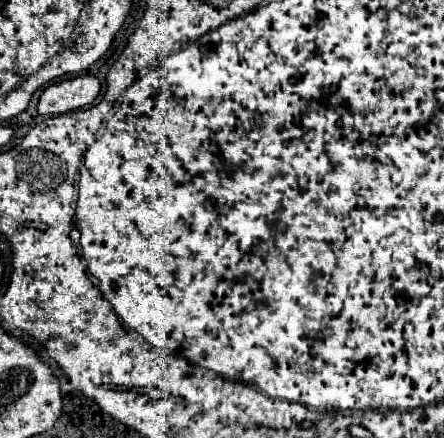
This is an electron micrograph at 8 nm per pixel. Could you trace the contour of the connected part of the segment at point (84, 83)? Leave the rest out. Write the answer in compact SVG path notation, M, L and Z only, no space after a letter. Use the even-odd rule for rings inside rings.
M77 76L71 80L63 80L47 86L41 92L37 110L43 116L71 112L91 104L99 96L99 90L101 90L101 84L95 76Z

